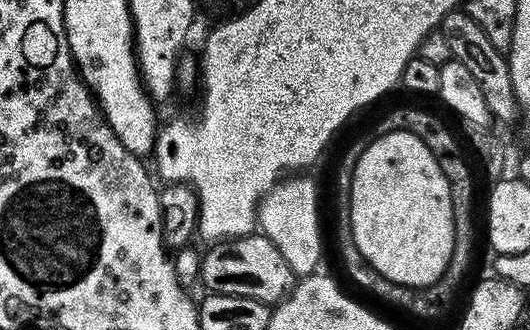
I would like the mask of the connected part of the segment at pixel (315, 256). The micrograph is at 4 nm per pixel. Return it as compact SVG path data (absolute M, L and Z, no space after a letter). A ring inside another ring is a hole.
M292 175L277 181L258 206L259 232L270 238L278 251L282 251L282 259L286 259L286 263L296 275L317 272L319 265L316 264L322 257L322 250L316 243L316 204L313 201L318 194L318 188L310 178L304 176L308 175Z

